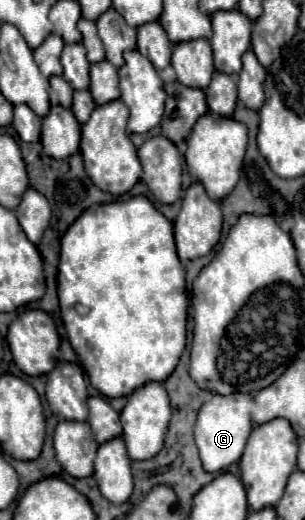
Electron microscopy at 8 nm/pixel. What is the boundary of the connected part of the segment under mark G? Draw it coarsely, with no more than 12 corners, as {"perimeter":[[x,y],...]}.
{"perimeter":[[214,394],[194,438],[206,472],[240,460],[252,396]]}

